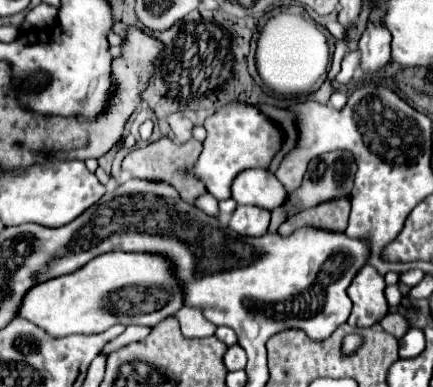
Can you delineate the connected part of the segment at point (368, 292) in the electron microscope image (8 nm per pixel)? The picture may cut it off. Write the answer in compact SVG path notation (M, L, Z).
M367 264L365 268L361 268L347 292L353 300L353 312L347 320L351 326L369 328L381 322L381 318L387 314L385 282L373 266Z

